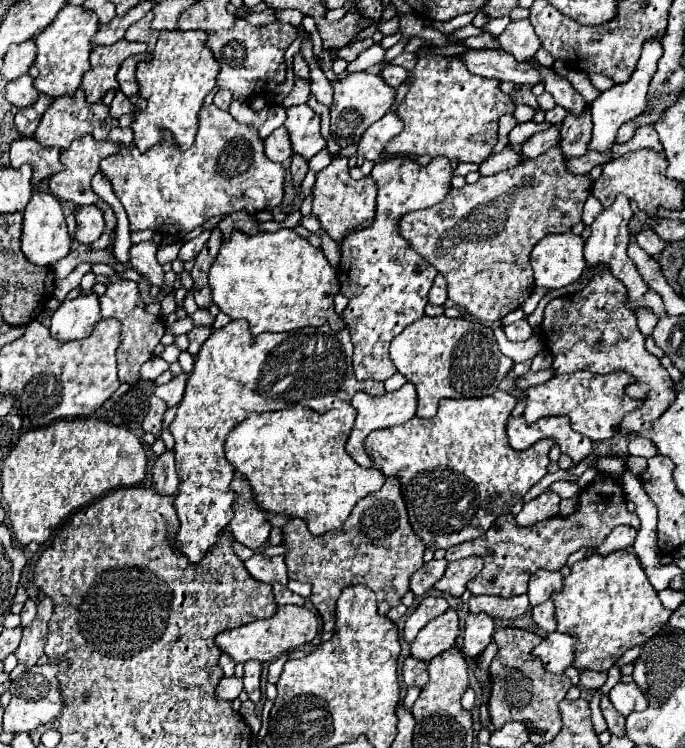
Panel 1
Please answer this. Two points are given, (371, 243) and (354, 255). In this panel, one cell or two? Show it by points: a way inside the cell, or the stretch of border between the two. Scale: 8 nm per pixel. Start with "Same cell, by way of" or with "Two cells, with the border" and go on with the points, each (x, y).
Same cell, by way of (357, 256)

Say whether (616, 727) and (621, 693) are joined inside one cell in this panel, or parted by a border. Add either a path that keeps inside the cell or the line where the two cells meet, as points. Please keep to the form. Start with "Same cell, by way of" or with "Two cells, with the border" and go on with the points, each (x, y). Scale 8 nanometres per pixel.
Two cells, with the border (608, 696), (610, 697), (611, 703), (614, 705), (614, 708), (623, 717), (626, 717)

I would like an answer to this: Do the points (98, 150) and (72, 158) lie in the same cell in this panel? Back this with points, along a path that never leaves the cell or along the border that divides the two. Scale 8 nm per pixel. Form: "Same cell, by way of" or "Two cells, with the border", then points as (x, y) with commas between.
Same cell, by way of (85, 155)

